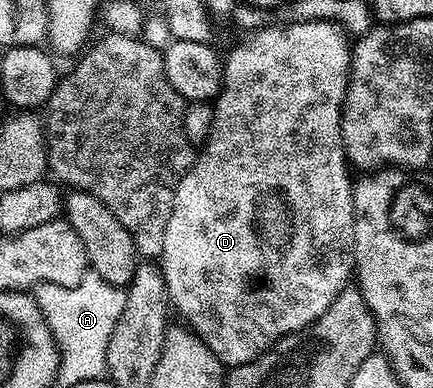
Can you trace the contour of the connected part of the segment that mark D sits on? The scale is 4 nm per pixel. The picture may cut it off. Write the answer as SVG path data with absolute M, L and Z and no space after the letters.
M332 20L286 21L275 27L262 25L243 43L225 52L222 65L222 90L213 100L214 120L205 143L197 152L194 164L188 169L175 189L175 199L168 227L164 234L164 247L160 268L166 282L169 306L183 315L185 326L202 339L204 345L227 368L239 367L262 355L273 343L285 335L296 333L324 313L332 301L351 282L354 271L354 189L352 171L346 162L342 144L342 103L350 84L350 53L352 39L347 29Z

